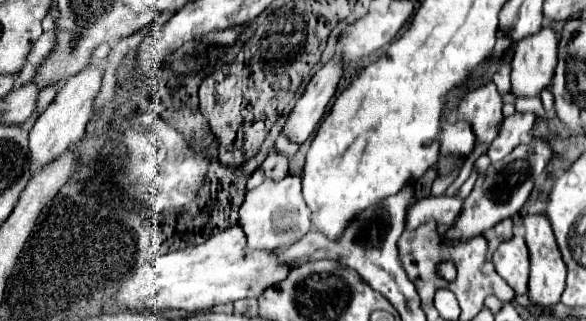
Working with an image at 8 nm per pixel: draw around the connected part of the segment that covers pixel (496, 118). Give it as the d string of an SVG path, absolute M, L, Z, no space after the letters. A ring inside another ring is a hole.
M486 83L482 87L470 89L458 107L446 111L446 121L464 119L470 123L476 143L490 145L498 135L498 127L502 123L502 97L494 83Z

